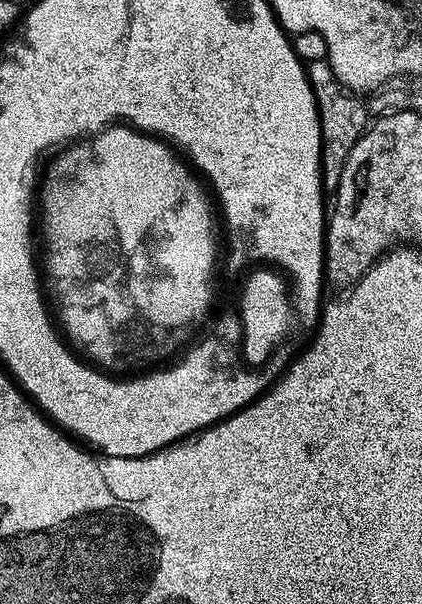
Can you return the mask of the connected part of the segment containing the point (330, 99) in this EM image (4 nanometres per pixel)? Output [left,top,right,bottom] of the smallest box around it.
[307,59,371,194]

